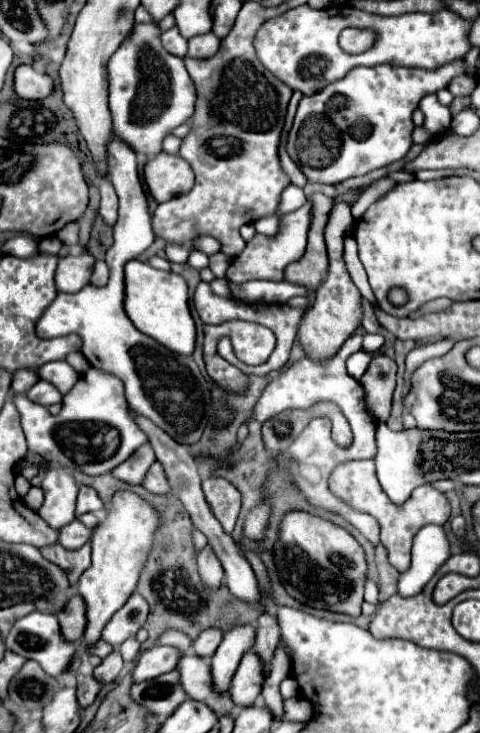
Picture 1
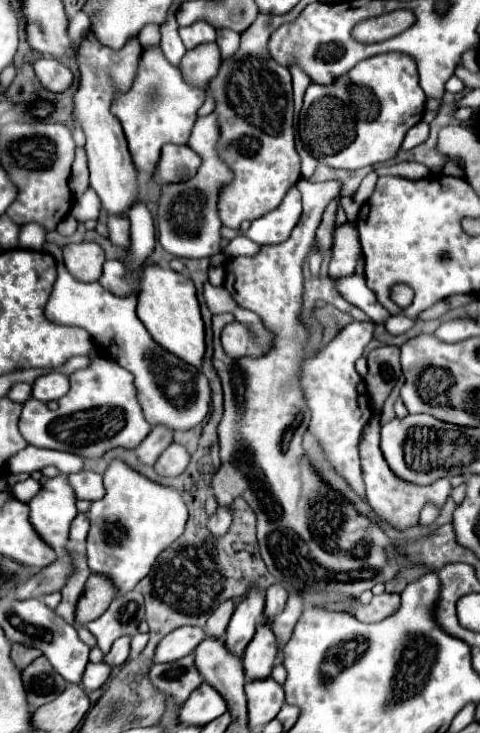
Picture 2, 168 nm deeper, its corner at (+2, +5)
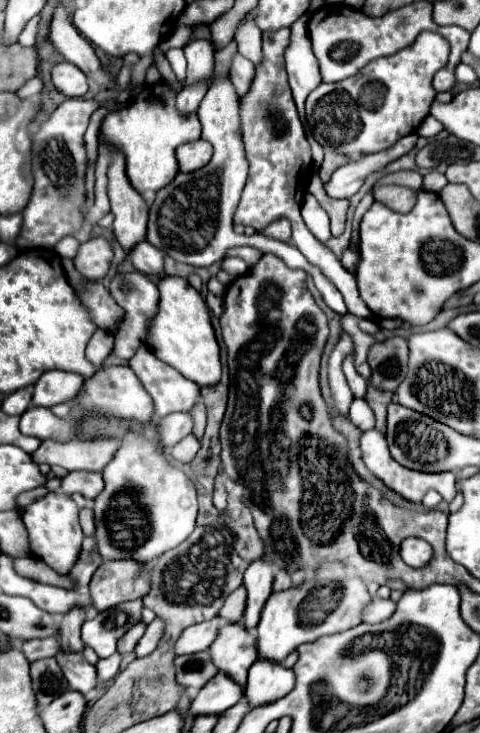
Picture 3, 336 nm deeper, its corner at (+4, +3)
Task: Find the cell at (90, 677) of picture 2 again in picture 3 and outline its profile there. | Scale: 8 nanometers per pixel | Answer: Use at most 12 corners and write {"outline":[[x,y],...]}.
{"outline":[[122,654],[98,660],[98,678],[112,680],[118,674]]}

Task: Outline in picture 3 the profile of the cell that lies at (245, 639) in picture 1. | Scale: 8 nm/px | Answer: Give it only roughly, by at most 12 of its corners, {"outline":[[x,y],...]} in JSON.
{"outline":[[258,558],[246,568],[248,604],[242,624],[258,626],[272,594],[274,564]]}

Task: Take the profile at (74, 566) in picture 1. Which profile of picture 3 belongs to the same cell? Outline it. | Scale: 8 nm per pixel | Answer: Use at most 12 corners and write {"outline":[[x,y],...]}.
{"outline":[[74,608],[60,624],[66,652],[82,652],[80,626],[86,610]]}

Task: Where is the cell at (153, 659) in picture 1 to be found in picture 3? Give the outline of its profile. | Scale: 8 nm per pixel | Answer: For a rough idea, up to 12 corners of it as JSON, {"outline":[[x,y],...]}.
{"outline":[[220,616],[186,628],[176,654],[208,650],[224,624]]}

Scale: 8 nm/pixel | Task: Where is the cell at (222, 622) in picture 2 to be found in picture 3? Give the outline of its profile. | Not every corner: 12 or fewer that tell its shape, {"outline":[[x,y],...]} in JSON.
{"outline":[[238,586],[224,602],[220,616],[228,622],[242,620],[246,588]]}

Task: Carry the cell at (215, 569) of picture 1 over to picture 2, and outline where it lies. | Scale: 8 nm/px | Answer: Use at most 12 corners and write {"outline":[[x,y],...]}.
{"outline":[[218,508],[208,520],[212,536],[222,538],[228,532],[232,514],[228,508]]}

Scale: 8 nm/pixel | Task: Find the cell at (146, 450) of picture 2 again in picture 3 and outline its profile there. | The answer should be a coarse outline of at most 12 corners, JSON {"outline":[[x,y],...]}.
{"outline":[[174,412],[160,422],[166,448],[192,432],[192,414]]}

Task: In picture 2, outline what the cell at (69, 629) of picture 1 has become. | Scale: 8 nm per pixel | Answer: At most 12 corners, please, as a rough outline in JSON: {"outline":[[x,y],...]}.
{"outline":[[90,574],[76,604],[76,626],[100,618],[116,588],[108,578]]}

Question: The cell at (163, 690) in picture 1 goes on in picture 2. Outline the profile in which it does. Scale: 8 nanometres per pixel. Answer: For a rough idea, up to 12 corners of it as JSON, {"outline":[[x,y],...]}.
{"outline":[[192,654],[152,666],[156,690],[180,706],[202,684]]}

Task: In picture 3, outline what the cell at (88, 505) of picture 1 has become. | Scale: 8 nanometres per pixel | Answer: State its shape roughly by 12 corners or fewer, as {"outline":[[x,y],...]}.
{"outline":[[70,472],[62,492],[94,500],[104,488],[100,472]]}

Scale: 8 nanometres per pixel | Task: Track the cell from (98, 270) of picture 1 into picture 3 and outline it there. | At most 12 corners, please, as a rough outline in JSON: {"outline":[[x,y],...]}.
{"outline":[[116,274],[110,294],[126,310],[114,354],[132,358],[158,312],[158,286],[140,274]]}

